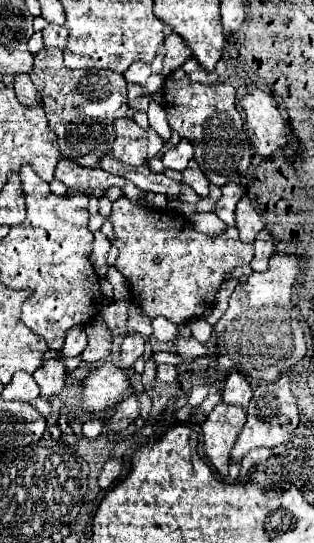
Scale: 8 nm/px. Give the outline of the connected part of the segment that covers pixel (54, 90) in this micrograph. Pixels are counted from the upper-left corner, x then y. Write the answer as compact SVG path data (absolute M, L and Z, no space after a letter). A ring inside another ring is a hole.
M42 48L34 56L30 80L38 90L48 126L58 136L62 156L78 162L80 166L98 166L100 158L112 150L112 122L128 112L124 74L112 70L68 70L62 62L62 50Z

